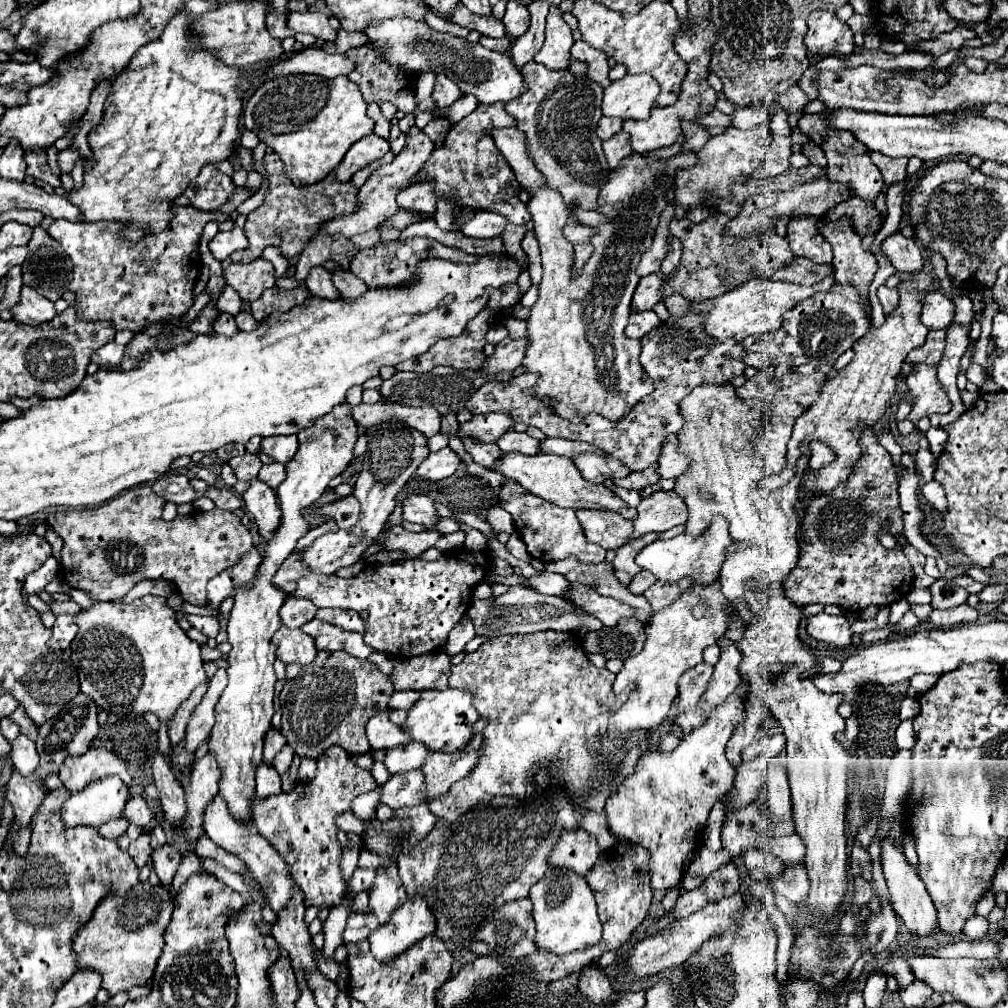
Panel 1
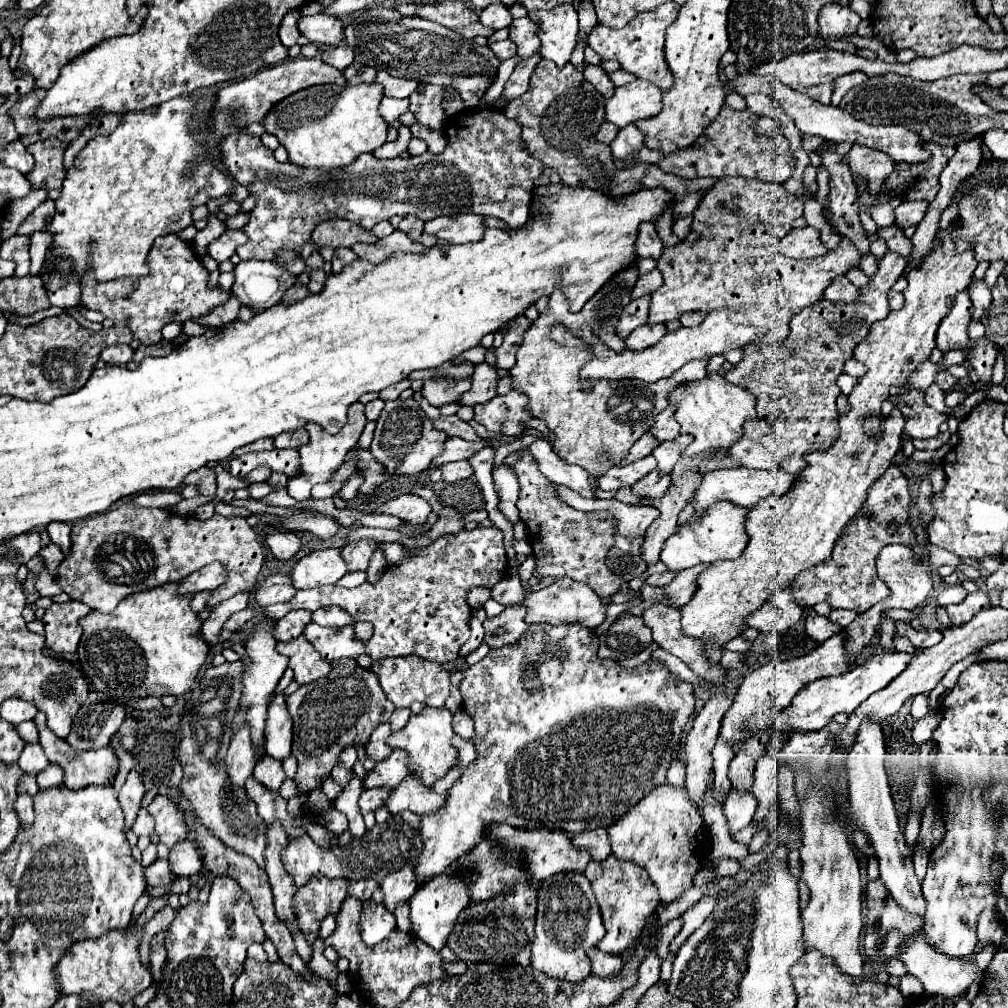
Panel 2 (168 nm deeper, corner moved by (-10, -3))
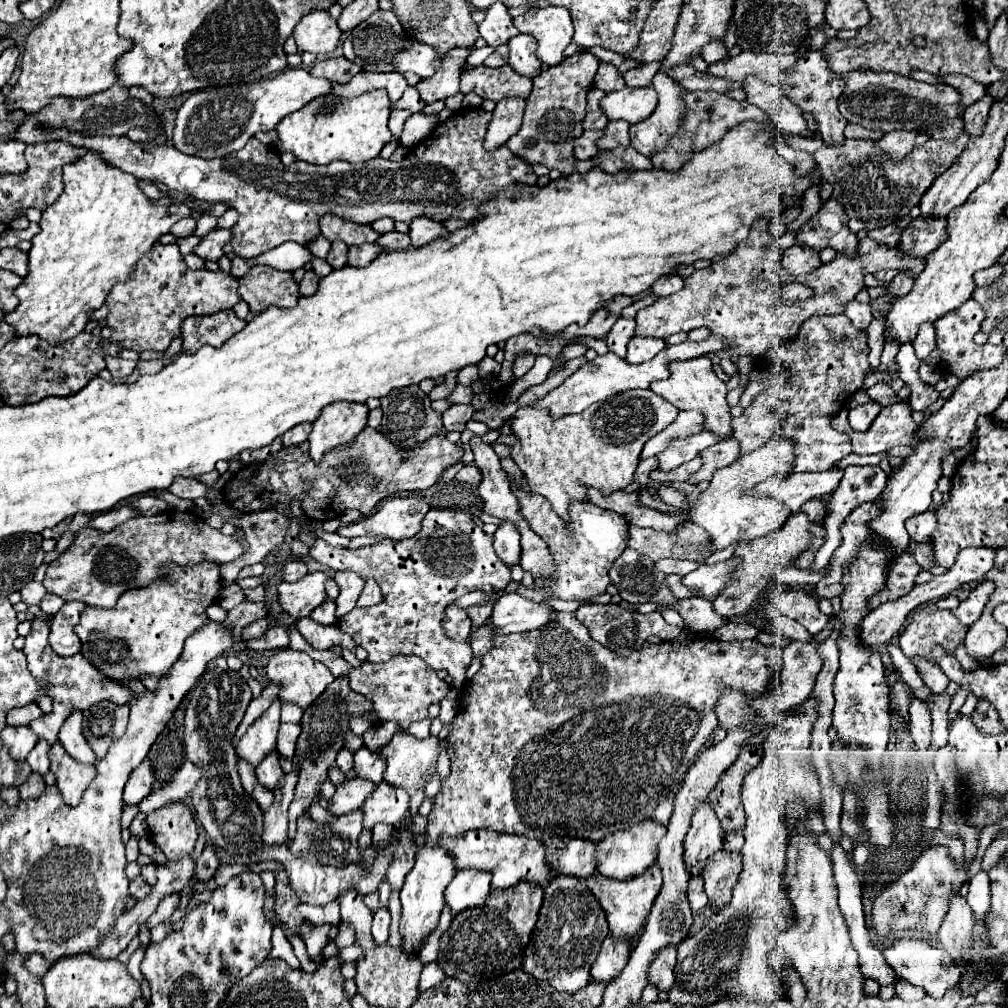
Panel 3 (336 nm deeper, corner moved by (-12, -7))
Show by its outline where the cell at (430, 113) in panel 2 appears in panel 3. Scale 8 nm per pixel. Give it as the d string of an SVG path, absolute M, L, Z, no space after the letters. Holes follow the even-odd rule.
M453 48L451 52L447 52L441 70L435 72L431 80L421 80L415 86L425 104L445 100L447 96L455 96L459 92L459 60L463 60L463 56L469 56L469 52L471 50L467 48Z

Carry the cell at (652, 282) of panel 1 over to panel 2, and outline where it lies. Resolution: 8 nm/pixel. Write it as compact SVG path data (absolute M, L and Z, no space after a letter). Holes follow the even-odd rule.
M649 296L631 300L629 308L625 308L625 312L621 312L621 320L615 328L615 334L625 340L635 328L639 328L647 322L647 310L649 310Z

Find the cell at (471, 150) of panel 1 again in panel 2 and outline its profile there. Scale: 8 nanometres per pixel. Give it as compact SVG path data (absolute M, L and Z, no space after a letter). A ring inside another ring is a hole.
M479 108L465 110L455 116L449 116L449 124L445 124L445 140L447 146L441 154L425 152L421 156L409 158L391 158L377 160L373 154L361 154L353 164L335 170L317 170L317 168L297 168L291 162L277 162L273 152L263 146L261 138L241 130L241 134L231 134L219 142L217 150L227 174L237 180L241 186L255 196L255 208L249 212L249 222L243 226L247 234L247 244L237 248L241 252L241 260L273 260L273 254L279 250L295 250L299 252L303 242L311 238L313 228L327 218L345 218L367 230L371 230L377 222L389 220L391 216L407 216L415 214L419 220L433 220L437 216L457 216L465 212L495 216L503 220L509 228L523 226L529 218L529 206L533 198L535 178L541 176L543 164L529 156L521 146L521 126L515 120L509 120L499 108Z

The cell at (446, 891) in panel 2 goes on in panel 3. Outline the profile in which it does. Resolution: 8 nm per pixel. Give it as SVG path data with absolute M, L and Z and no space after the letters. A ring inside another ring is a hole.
M461 870L445 890L445 902L453 916L467 908L483 906L491 892L491 872Z

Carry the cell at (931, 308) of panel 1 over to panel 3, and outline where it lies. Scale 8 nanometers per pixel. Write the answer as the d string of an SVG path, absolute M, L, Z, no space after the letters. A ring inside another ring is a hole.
M971 298L955 312L947 312L947 316L943 316L943 320L939 320L939 324L935 324L937 348L941 350L943 368L947 368L951 374L955 374L961 380L965 380L967 376L973 376L975 372L981 372L987 368L997 368L1005 358L1005 352L1007 352L1005 346L990 343L979 345L973 342L973 336L981 330L981 322L983 322L983 310Z

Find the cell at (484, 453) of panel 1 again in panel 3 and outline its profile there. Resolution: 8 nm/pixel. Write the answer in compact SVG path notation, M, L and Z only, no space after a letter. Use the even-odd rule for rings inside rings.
M501 520L497 532L495 532L495 552L499 554L499 558L507 564L507 566L513 566L519 562L519 552L521 552L521 546L519 546L519 540L521 540L521 534L517 530L517 526L509 520Z

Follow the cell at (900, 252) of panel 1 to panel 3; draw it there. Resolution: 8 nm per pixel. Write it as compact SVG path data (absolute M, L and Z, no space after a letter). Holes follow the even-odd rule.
M895 224L871 230L871 232L867 232L867 236L873 238L873 240L877 240L877 242L881 242L881 244L887 244L889 248L895 248L899 244L899 232L897 232Z

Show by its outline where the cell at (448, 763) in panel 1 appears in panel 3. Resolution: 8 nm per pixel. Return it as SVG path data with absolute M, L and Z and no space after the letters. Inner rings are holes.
M387 782L377 784L375 796L363 804L363 826L373 828L377 822L383 824L407 824L413 832L425 832L427 818L421 814L411 814L409 810L409 796L403 792L403 788L395 788Z

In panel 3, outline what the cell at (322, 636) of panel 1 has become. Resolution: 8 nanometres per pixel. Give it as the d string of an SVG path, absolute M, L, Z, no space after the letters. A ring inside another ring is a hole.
M299 618L295 622L295 628L313 646L313 650L329 650L329 648L341 646L341 640L343 640L343 632L337 626L315 624L309 618Z

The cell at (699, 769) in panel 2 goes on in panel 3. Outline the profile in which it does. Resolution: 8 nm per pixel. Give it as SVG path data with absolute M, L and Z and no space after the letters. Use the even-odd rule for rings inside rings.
M703 798L693 810L691 828L685 836L683 860L685 860L691 876L701 874L709 856L713 856L721 846L723 846L721 822L719 822L709 798Z

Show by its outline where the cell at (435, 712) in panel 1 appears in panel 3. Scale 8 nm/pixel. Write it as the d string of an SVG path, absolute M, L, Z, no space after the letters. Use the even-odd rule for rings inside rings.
M401 730L397 732L391 742L381 750L381 754L385 756L387 760L387 770L383 774L383 780L389 782L391 786L397 786L397 788L405 788L407 794L411 796L411 812L415 814L425 798L425 784L429 782L429 766L437 764L439 760L439 752L441 752L441 742L437 736L429 736L425 740L419 740L415 738L413 734Z

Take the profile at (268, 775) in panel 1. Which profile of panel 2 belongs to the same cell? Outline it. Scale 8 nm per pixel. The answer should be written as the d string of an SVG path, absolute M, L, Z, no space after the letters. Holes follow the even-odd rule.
M265 754L265 756L259 760L259 764L255 766L253 778L259 780L261 784L265 784L269 790L277 792L279 786L283 784L283 780L285 780L285 772L283 772L279 760L273 760L271 756Z

